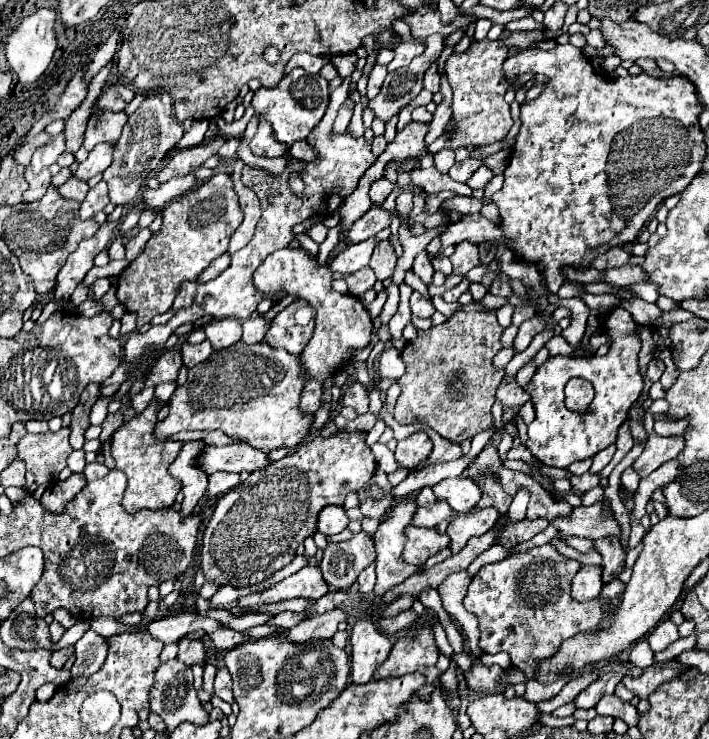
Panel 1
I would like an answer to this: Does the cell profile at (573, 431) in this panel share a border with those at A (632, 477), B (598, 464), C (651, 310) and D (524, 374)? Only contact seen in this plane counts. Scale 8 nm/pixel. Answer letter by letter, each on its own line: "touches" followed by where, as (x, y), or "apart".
A: apart
B: touches (603, 448)
C: touches (631, 315)
D: touches (535, 371)

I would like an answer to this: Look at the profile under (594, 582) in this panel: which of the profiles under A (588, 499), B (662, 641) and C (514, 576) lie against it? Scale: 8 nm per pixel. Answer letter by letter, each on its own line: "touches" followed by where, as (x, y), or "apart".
A: apart
B: apart
C: touches (571, 594)

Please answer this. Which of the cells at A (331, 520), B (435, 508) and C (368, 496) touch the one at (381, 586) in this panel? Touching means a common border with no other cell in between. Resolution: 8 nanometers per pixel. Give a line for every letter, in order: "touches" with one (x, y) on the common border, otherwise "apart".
A: apart
B: touches (416, 509)
C: touches (388, 511)

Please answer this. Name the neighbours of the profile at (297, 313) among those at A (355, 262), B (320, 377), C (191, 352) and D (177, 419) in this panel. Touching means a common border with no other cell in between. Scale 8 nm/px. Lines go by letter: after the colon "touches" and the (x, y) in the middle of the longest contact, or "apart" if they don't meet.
A: apart
B: touches (314, 321)
C: apart
D: touches (279, 348)

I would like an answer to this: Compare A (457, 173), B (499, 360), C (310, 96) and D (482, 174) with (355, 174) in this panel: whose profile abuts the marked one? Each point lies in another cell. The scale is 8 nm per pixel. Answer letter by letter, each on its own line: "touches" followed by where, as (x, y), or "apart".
A: apart
B: apart
C: touches (323, 114)
D: apart

